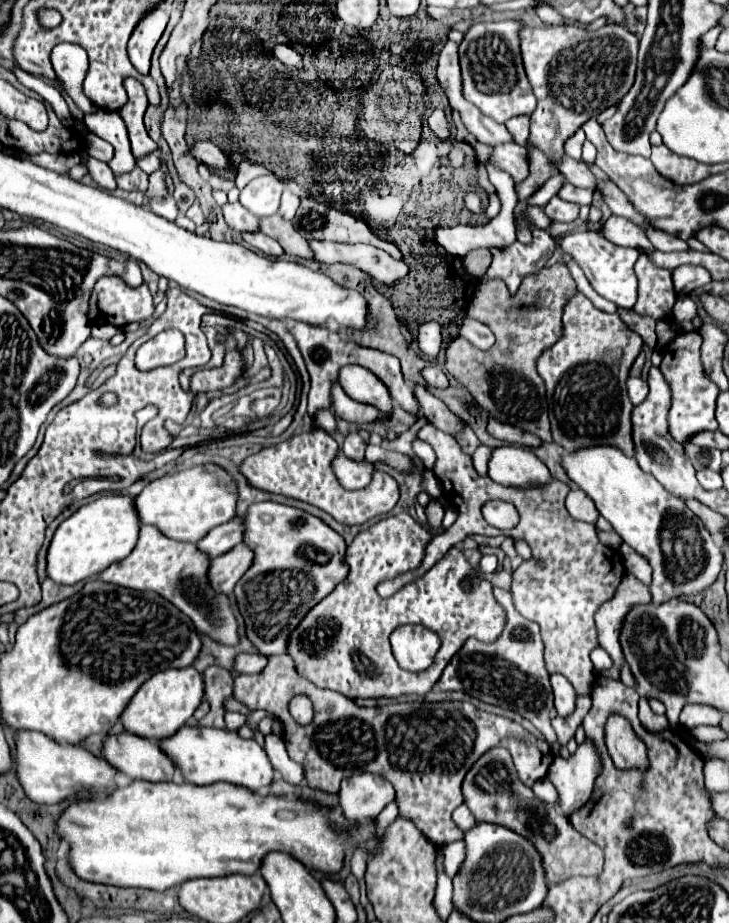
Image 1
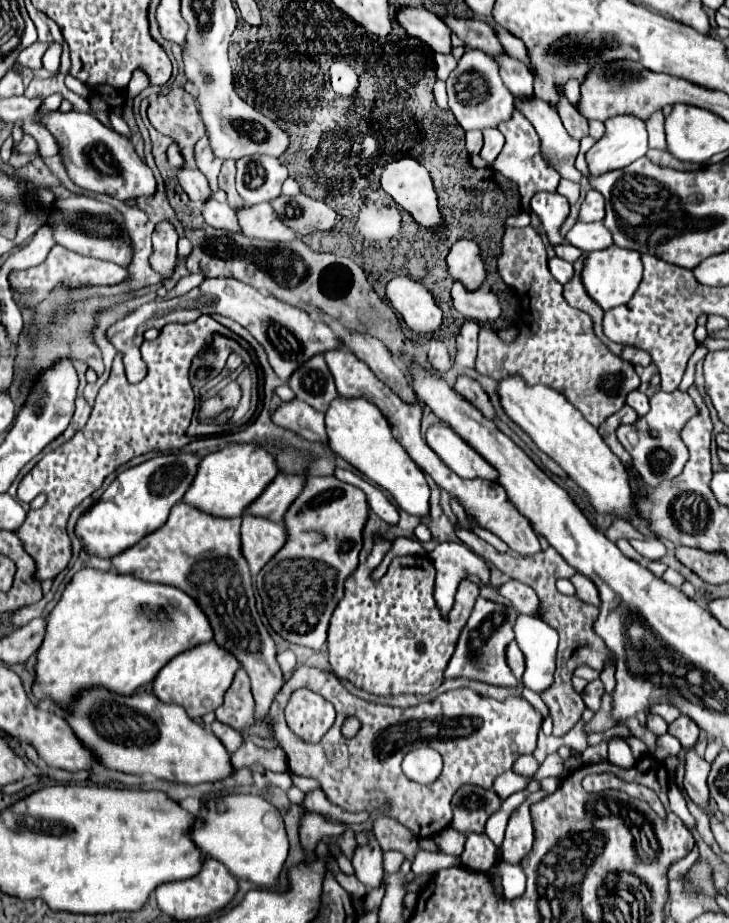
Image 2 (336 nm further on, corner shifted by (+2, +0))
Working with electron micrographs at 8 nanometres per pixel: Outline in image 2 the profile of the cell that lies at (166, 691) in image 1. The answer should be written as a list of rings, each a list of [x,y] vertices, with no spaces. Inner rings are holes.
[[[205,642],[189,650],[189,654],[179,654],[177,658],[173,658],[173,662],[165,664],[165,668],[157,674],[153,682],[153,692],[159,696],[159,700],[167,704],[183,706],[187,714],[197,720],[221,706],[223,696],[231,686],[239,666],[241,664],[237,662],[237,658],[233,658],[233,654],[229,654],[229,650],[217,646],[217,642]]]

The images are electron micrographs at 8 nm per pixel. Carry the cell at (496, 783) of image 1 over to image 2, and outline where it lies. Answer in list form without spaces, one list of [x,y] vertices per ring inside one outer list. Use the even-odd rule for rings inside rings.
[[[463,786],[453,796],[453,820],[451,828],[461,834],[483,832],[491,810],[499,810],[501,798],[493,790],[485,790],[479,786]]]

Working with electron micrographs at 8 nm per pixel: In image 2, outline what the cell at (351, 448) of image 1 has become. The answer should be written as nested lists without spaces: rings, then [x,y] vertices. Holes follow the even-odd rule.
[[[293,398],[291,402],[281,404],[273,414],[271,420],[287,430],[293,430],[297,434],[301,434],[307,440],[313,442],[327,442],[327,434],[325,434],[325,422],[323,422],[323,414],[313,410],[309,404]]]

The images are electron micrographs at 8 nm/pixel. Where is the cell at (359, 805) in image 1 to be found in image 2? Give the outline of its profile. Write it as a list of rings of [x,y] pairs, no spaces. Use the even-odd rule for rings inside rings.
[[[369,834],[369,838],[371,842],[367,846],[357,846],[351,864],[355,868],[355,876],[359,878],[359,882],[365,884],[365,888],[373,890],[381,886],[385,872],[383,872],[383,850],[379,848],[373,834]]]

